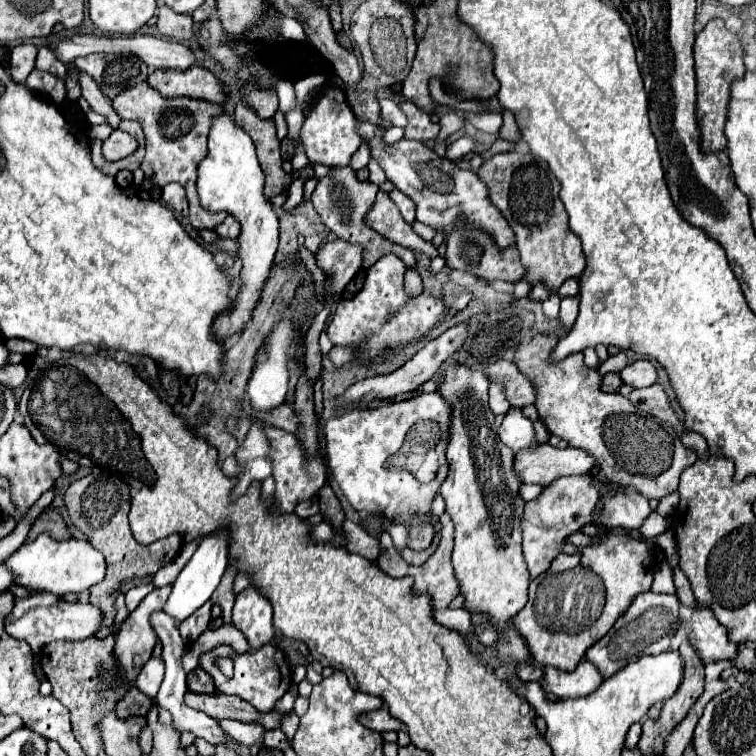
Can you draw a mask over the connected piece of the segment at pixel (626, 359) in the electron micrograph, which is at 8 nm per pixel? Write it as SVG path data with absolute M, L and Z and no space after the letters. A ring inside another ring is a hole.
M619 351L617 355L609 355L609 359L605 363L601 363L601 375L607 375L611 371L619 373L623 371L627 365L631 363L631 357L627 355L627 351Z

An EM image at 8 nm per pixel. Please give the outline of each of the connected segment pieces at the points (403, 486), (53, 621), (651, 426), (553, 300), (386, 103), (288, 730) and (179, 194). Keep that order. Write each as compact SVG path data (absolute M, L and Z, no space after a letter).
M435 391L399 403L385 403L377 409L343 413L341 417L329 419L325 427L329 467L347 501L361 513L361 517L379 513L395 519L397 523L413 521L413 527L409 531L409 549L427 549L433 541L433 527L423 521L423 515L429 513L429 505L439 485L443 483L443 477L447 477L445 451L449 445L451 419L453 419L451 403L441 393Z
M37 593L27 599L17 599L15 609L11 611L11 617L7 619L7 633L27 641L31 649L37 653L43 645L49 645L51 641L59 641L59 639L81 641L81 639L93 637L103 625L105 625L105 615L95 605L65 603L57 595Z
M535 335L529 343L523 343L515 351L515 357L513 357L515 365L531 381L537 381L539 391L537 391L535 407L537 407L539 417L545 423L547 431L551 435L565 439L569 443L569 447L579 447L579 449L585 449L587 453L595 455L605 477L619 487L633 487L645 499L663 499L665 495L675 491L683 469L693 465L697 459L695 449L689 449L681 443L673 425L669 425L667 421L661 421L657 417L641 413L641 409L637 405L633 405L629 397L623 397L617 393L603 393L601 375L599 375L599 371L587 369L583 365L583 353L573 353L571 357L567 357L559 363L549 363L549 353L555 347L555 341L559 341L559 337L555 337L555 335Z
M557 292L551 293L548 300L542 303L544 314L554 320L558 317L560 309L561 298L557 295Z
M379 97L379 107L381 107L381 117L385 121L389 121L391 125L397 125L397 127L403 127L407 125L407 117L403 115L403 111L399 109L399 105L387 97Z
M292 710L281 721L281 729L285 732L285 735L288 739L293 739L298 726L300 718L297 717L296 713Z
M169 183L163 187L163 201L169 209L175 209L179 215L187 217L187 199L185 199L185 189L179 183Z

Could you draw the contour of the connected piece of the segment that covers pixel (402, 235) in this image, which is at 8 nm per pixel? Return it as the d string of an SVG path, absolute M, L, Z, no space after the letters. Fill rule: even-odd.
M378 191L377 199L375 199L373 207L365 213L363 221L365 221L365 225L369 225L377 233L381 233L383 237L391 239L393 243L399 243L399 245L405 245L411 249L419 249L419 251L427 253L431 259L437 257L437 249L433 247L433 243L423 241L411 229L411 225L407 225L407 221L403 219L395 205L395 201L385 191Z

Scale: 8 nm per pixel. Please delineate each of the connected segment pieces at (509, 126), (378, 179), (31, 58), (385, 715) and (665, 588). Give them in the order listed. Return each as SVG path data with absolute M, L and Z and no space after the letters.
M503 109L503 125L501 125L499 137L501 139L507 139L507 141L519 141L519 131L517 131L515 117L513 117L511 111L505 111Z
M373 159L373 161L369 161L367 169L369 169L369 181L371 181L371 183L379 185L379 183L383 183L383 181L385 181L385 171L379 167L379 163L377 163L375 159Z
M31 43L17 45L11 51L9 57L9 73L15 83L25 83L27 75L35 69L35 57L37 57L37 47Z
M379 709L379 711L365 713L359 721L363 721L363 725L367 725L369 729L373 729L373 731L377 731L377 733L399 731L399 729L401 729L401 721L395 719L387 709Z
M663 563L659 567L659 571L655 573L655 581L653 581L651 591L655 591L655 593L675 593L673 573L671 573L671 567L667 563Z

